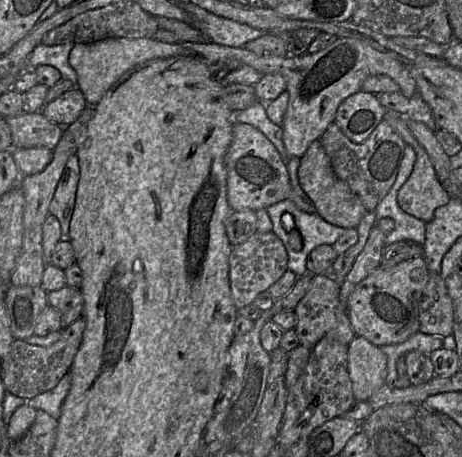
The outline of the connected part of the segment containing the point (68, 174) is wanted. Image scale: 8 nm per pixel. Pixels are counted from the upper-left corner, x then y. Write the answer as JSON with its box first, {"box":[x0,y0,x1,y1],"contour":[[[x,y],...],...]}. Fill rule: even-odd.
{"box":[49,155,80,239],"contour":[[[71,155],[64,167],[49,206],[49,214],[57,217],[61,227],[61,239],[68,237],[74,210],[80,167],[76,155]]]}

